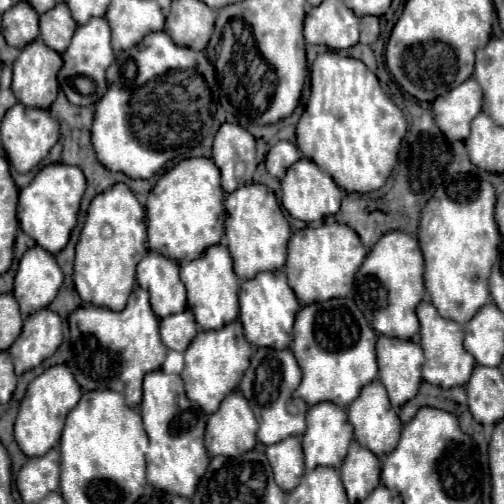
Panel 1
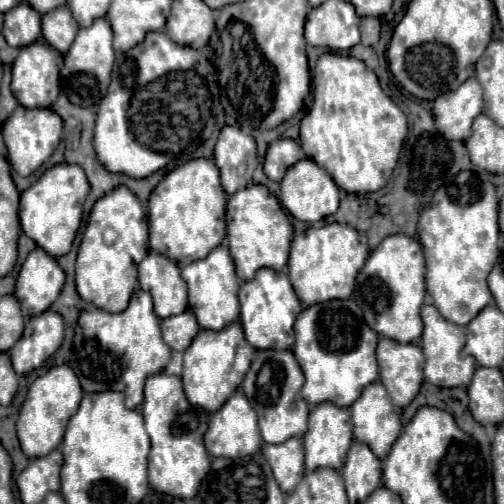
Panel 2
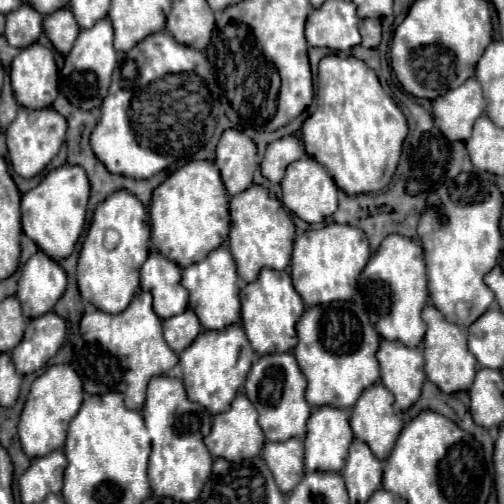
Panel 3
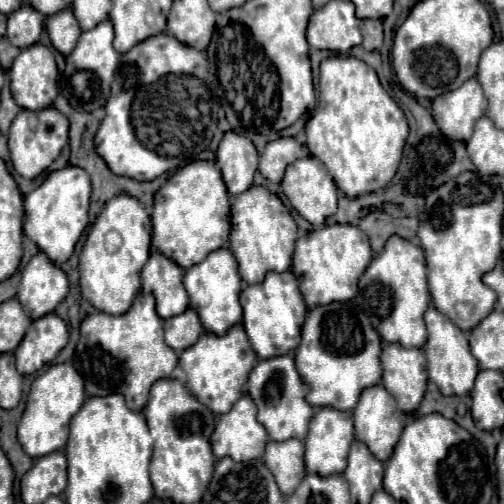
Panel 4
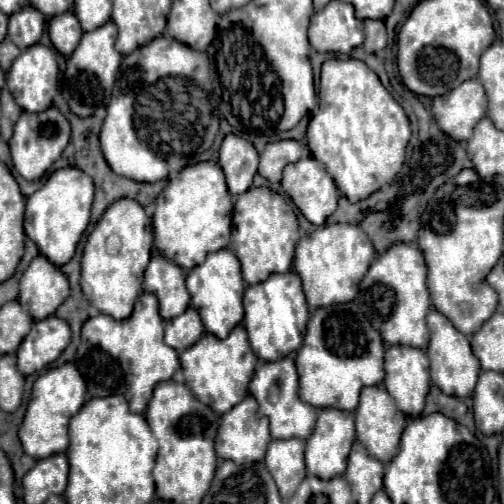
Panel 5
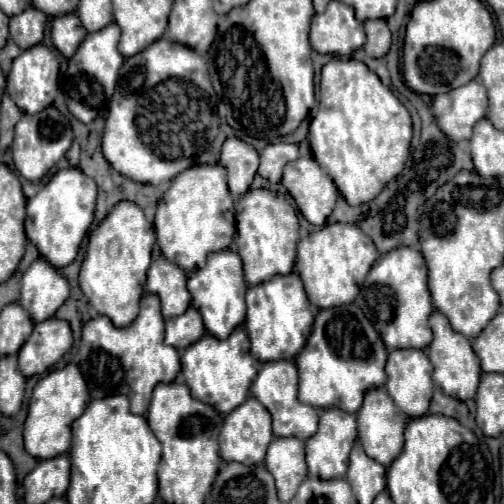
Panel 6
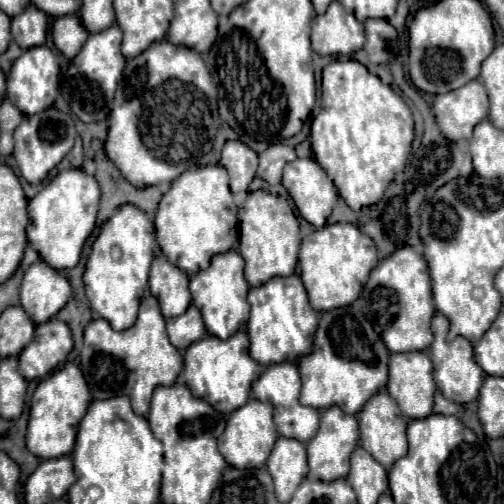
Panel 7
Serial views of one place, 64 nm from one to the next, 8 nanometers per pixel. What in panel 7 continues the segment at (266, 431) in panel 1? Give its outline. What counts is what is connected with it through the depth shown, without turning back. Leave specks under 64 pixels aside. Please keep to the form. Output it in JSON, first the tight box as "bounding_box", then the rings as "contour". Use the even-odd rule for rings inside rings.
{"bounding_box":[252,362,320,442],"contour":[[[282,362],[282,364],[272,364],[266,368],[266,372],[254,382],[252,386],[254,398],[262,400],[262,402],[270,402],[274,406],[274,422],[278,428],[280,436],[286,438],[296,438],[300,442],[308,442],[312,440],[312,436],[316,436],[316,428],[320,422],[320,414],[316,408],[310,406],[302,406],[298,402],[298,394],[300,394],[300,374],[296,364],[290,362]]]}

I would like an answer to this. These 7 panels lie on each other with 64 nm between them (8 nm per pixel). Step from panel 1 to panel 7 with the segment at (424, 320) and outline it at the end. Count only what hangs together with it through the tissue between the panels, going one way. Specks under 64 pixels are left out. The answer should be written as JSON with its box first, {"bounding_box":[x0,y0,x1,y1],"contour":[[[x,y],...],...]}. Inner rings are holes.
{"bounding_box":[430,314,484,404],"contour":[[[436,314],[432,318],[434,342],[430,346],[430,358],[434,364],[434,380],[436,380],[436,386],[440,388],[440,392],[444,394],[444,398],[448,398],[456,404],[466,404],[466,402],[472,402],[478,398],[480,384],[484,382],[484,370],[474,360],[472,344],[462,336],[456,336],[454,340],[450,340],[448,328],[450,328],[450,322],[446,316]]]}

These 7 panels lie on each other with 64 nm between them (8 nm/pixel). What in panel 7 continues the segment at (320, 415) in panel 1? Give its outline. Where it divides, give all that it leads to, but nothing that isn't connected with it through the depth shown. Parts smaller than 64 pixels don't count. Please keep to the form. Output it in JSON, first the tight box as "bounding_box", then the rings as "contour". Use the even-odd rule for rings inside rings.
{"bounding_box":[306,406,358,482],"contour":[[[336,406],[322,410],[320,430],[306,444],[310,474],[314,478],[318,478],[318,480],[324,480],[324,482],[332,482],[332,480],[338,480],[338,478],[346,478],[348,464],[350,464],[350,454],[354,452],[356,444],[358,444],[358,420],[356,420],[356,416],[350,416],[350,414],[342,412]]]}

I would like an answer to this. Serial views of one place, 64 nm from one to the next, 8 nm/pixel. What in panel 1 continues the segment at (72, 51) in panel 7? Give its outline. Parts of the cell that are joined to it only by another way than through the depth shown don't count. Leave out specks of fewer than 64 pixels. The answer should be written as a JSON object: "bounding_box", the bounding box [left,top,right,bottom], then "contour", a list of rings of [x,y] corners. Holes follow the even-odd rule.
{"bounding_box":[40,2,76,54],"contour":[[[64,2],[40,16],[40,36],[44,44],[48,44],[52,50],[60,54],[64,52],[64,48],[68,48],[74,30],[76,30],[76,22],[72,20],[68,6]]]}

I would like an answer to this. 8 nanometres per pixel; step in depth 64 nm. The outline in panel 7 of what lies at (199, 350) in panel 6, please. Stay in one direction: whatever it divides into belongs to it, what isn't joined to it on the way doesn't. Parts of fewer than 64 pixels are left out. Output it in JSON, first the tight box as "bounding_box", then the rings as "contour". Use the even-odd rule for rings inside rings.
{"bounding_box":[184,330,260,414],"contour":[[[244,330],[236,332],[228,340],[204,336],[184,354],[184,378],[188,388],[196,398],[212,404],[212,408],[222,414],[230,414],[250,400],[252,382],[260,376],[260,372],[260,364],[252,364],[252,358],[248,356],[248,336]]]}

